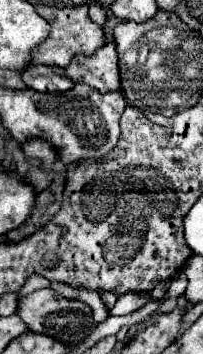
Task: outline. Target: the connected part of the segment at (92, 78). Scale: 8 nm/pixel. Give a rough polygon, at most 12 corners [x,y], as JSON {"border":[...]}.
{"border":[[115,43],[95,57],[75,57],[73,83],[121,91]]}

